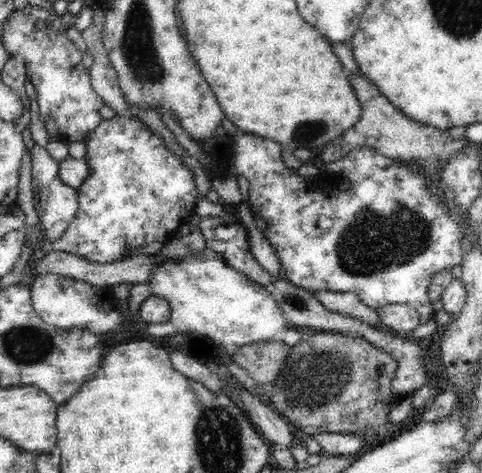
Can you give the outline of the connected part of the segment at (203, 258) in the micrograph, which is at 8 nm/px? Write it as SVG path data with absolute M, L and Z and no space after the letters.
M205 246L201 251L190 253L184 260L175 262L166 260L156 265L150 280L149 291L151 295L158 296L169 305L169 319L164 324L148 324L148 334L153 337L173 336L181 333L192 333L196 336L208 336L218 346L256 344L257 341L276 340L278 330L289 327L284 313L277 301L271 296L263 284L249 280L238 269L234 269L215 249Z

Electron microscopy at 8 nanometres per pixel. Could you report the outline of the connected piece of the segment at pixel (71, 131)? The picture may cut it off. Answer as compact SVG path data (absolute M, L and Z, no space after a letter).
M27 4L22 11L12 12L11 18L3 27L3 37L9 58L21 60L26 66L26 76L36 90L40 118L44 122L49 140L70 145L73 142L84 141L87 134L100 124L103 118L98 110L105 102L92 88L89 70L82 65L83 52L68 39L66 31L67 29L60 23L60 15Z

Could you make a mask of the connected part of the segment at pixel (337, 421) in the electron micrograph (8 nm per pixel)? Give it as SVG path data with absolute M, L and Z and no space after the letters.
M308 331L296 346L291 348L281 371L273 381L273 394L270 406L275 413L281 414L304 434L334 432L344 434L374 436L383 440L394 428L388 423L391 412L392 396L389 392L389 381L396 372L397 362L392 355L382 352L361 337L352 335L331 334L324 331Z

